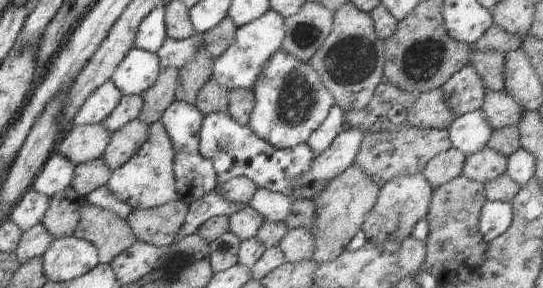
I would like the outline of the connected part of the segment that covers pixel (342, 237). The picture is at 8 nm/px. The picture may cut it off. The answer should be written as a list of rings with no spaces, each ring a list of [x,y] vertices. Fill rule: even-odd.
[[[353,162],[343,174],[327,182],[323,190],[319,190],[313,198],[316,207],[316,218],[312,236],[314,237],[313,261],[317,264],[332,262],[339,254],[346,252],[349,242],[362,230],[367,214],[375,207],[380,187],[375,184]]]

